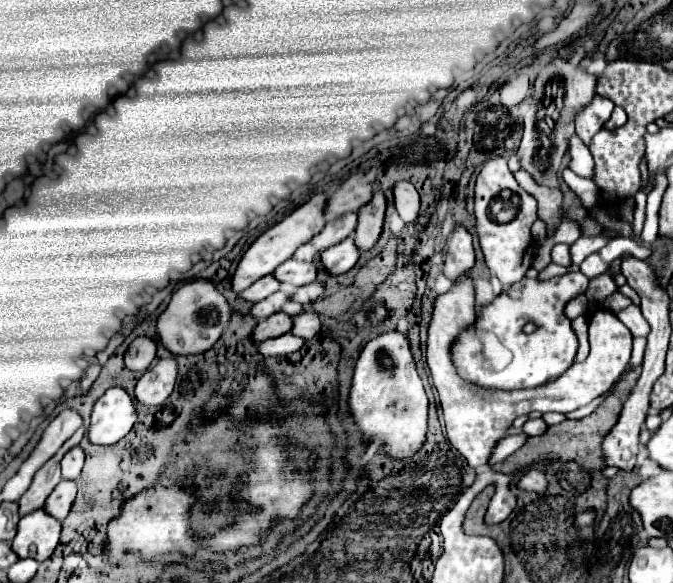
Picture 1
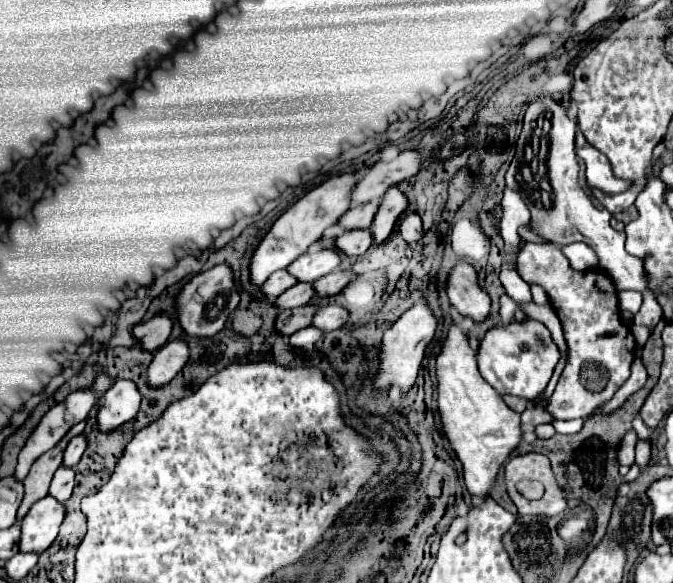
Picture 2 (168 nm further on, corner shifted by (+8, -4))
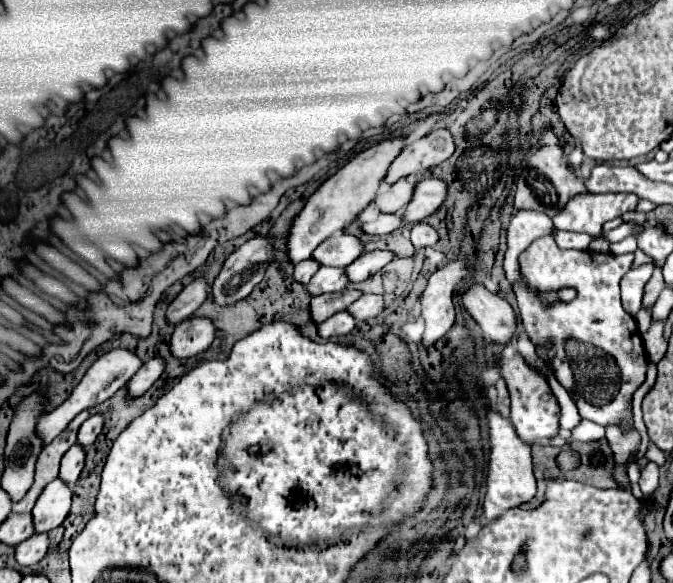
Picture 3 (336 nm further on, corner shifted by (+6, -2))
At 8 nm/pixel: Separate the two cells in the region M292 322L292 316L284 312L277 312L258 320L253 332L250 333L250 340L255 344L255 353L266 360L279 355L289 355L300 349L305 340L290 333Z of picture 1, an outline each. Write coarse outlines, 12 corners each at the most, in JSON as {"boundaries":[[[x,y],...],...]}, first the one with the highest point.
{"boundaries":[[[284,312],[258,320],[250,340],[259,344],[285,335],[293,318]],[[290,332],[254,346],[266,359],[289,355],[305,344]]]}

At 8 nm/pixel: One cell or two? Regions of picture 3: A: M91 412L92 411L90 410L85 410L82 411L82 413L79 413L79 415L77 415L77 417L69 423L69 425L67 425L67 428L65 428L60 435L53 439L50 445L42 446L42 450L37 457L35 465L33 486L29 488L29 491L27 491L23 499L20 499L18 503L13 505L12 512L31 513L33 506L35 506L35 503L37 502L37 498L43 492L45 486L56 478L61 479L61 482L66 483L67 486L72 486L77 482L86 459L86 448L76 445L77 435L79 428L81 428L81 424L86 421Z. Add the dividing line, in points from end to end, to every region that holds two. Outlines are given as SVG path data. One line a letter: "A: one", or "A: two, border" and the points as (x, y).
A: two, border (75, 445), (60, 458), (58, 477)

